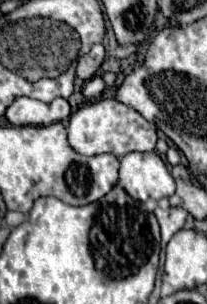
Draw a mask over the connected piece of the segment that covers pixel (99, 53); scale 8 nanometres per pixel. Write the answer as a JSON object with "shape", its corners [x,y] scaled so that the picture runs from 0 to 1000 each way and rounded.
{"shape":[[[488,141],[449,148],[420,181],[382,188],[382,201],[372,201],[372,253],[391,253],[401,266],[430,266],[478,234],[498,194],[507,194],[507,155]]]}

